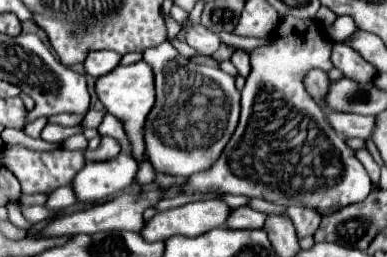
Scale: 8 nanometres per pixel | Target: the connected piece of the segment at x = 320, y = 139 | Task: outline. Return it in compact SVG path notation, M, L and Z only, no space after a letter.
M283 17L275 39L271 45L259 47L251 51L251 73L245 81L245 89L241 91L241 119L239 125L229 139L227 147L223 149L221 157L203 173L191 175L183 185L173 185L169 189L153 189L143 191L139 195L121 193L111 201L91 205L87 209L75 211L71 215L57 217L45 225L43 231L35 233L35 239L41 237L69 237L75 233L97 233L105 229L119 229L119 231L139 231L143 227L143 211L165 197L175 197L179 193L231 193L231 195L247 195L247 197L261 197L265 201L277 205L307 205L317 209L319 213L327 213L331 209L341 209L343 205L351 205L363 201L371 193L371 179L365 173L361 161L355 157L353 149L347 147L345 139L339 137L325 119L323 109L311 99L311 95L303 87L303 77L309 69L331 69L331 41L325 39L325 33L315 21L301 21L293 17Z

